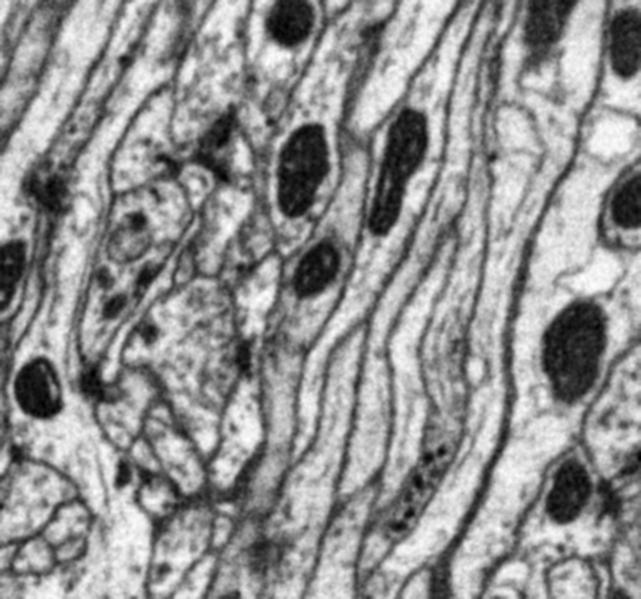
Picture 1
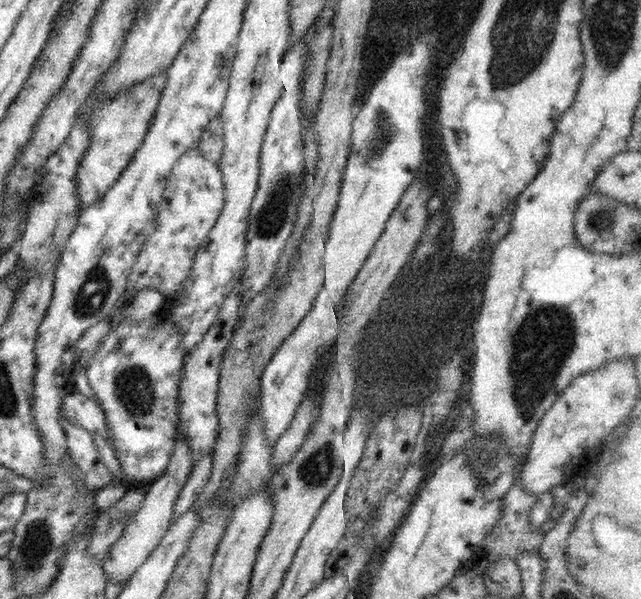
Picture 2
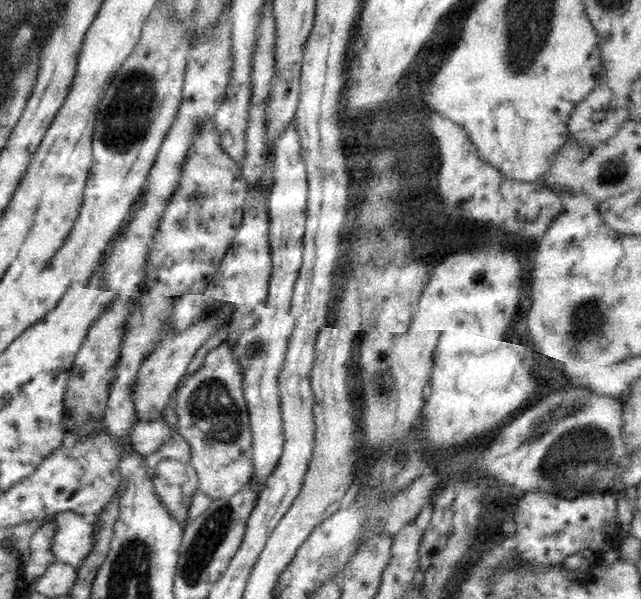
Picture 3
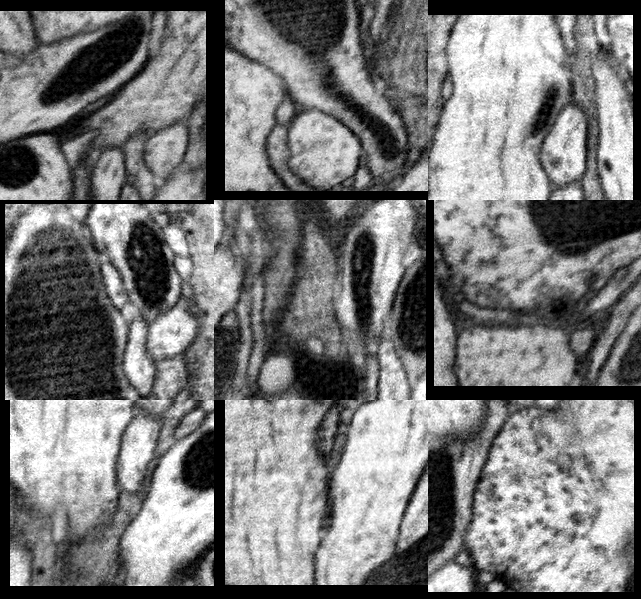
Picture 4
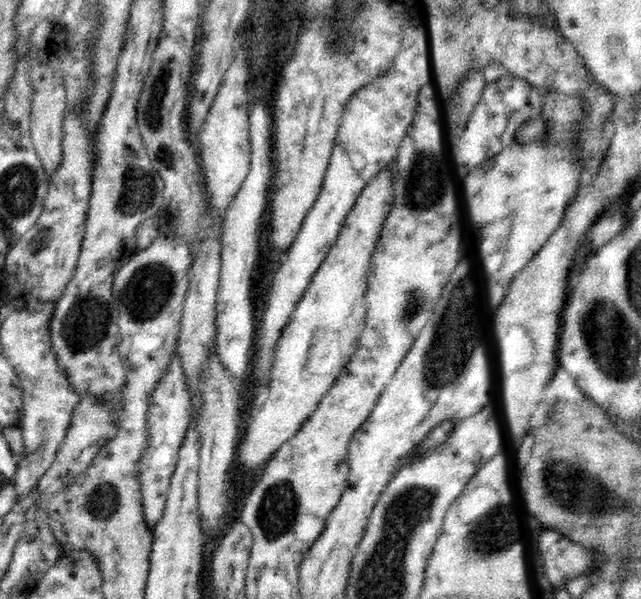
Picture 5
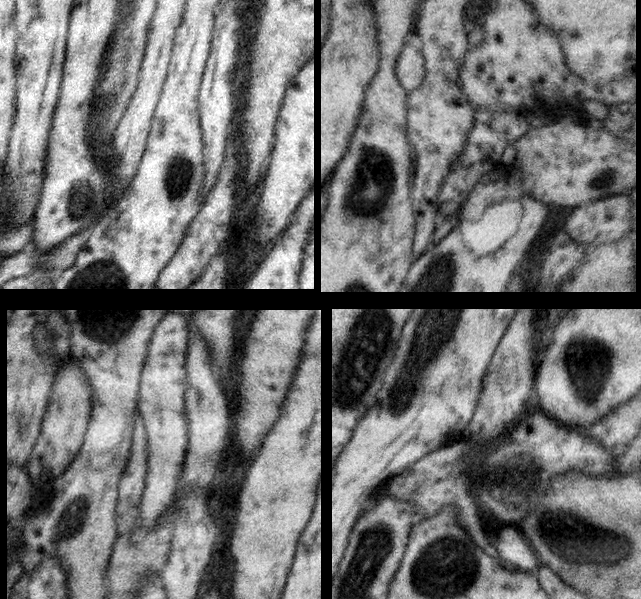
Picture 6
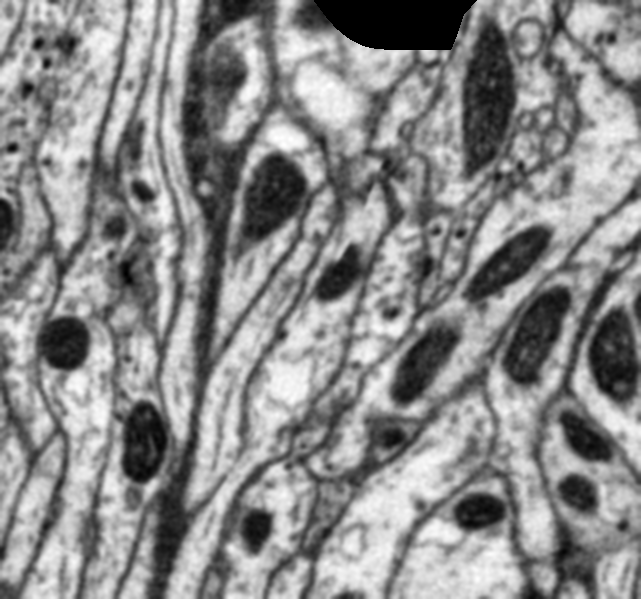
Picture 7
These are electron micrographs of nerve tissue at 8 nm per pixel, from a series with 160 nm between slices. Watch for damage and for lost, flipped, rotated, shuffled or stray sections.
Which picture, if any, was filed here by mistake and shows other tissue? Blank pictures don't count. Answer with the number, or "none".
4

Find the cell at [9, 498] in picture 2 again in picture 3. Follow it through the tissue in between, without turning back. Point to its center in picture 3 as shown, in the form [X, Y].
[74, 539]

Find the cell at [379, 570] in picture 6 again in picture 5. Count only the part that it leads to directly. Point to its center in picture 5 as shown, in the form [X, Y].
[387, 573]

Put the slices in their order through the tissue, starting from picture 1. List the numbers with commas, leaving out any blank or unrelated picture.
1, 2, 3, 6, 5, 7

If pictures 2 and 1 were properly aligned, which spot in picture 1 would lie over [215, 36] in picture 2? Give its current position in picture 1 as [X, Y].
[225, 27]

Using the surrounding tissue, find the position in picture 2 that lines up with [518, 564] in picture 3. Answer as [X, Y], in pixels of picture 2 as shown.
[410, 558]

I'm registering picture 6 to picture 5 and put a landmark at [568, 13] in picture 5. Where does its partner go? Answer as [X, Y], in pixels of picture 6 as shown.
[547, 30]

